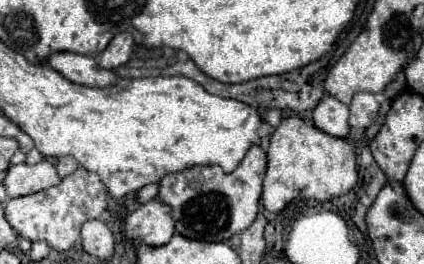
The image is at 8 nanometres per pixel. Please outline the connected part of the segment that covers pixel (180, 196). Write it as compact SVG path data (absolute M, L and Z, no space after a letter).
M253 145L239 167L229 175L217 165L165 175L159 181L157 199L171 207L175 231L179 235L195 241L229 241L233 235L247 229L257 217L265 167L267 155L259 145Z

